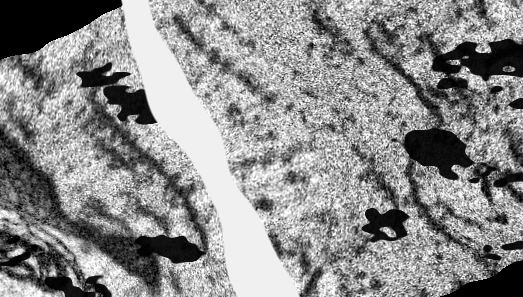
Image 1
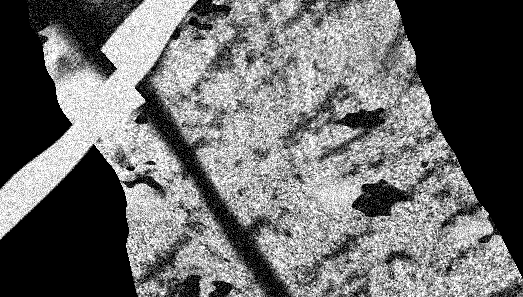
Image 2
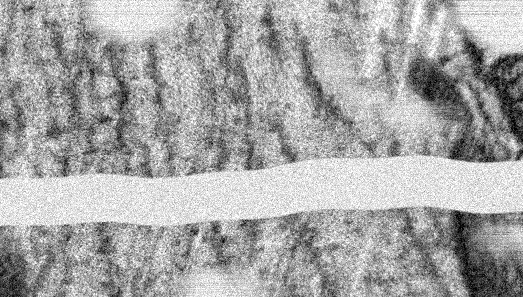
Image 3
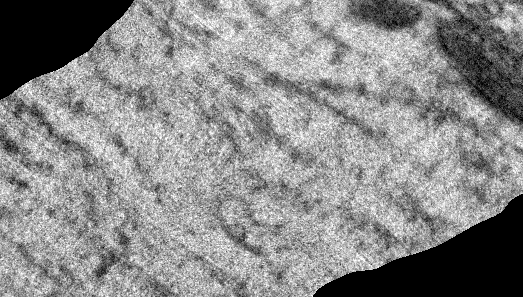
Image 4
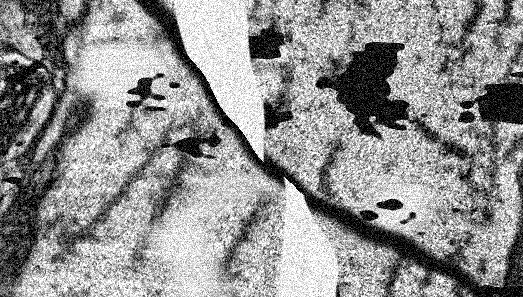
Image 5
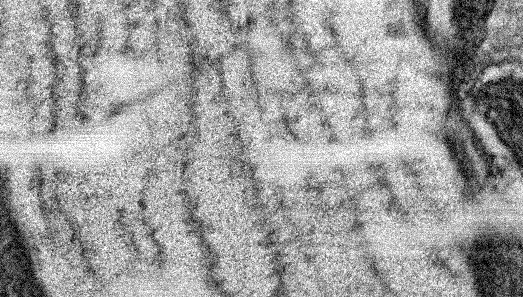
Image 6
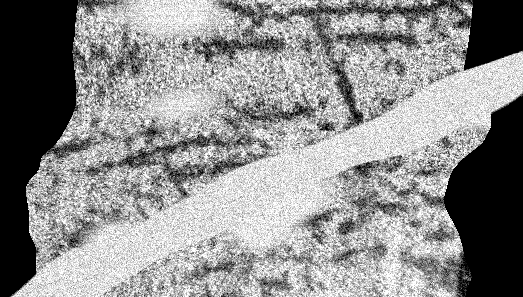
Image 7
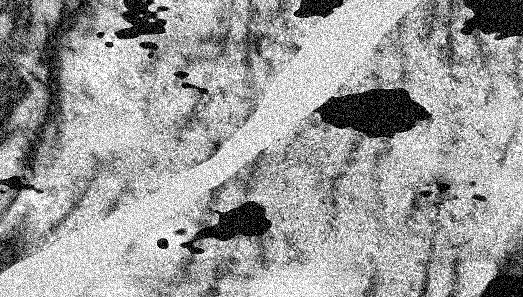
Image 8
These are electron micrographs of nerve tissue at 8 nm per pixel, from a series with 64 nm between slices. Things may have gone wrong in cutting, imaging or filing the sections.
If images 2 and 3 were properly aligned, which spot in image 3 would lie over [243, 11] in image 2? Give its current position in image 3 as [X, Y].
[417, 217]

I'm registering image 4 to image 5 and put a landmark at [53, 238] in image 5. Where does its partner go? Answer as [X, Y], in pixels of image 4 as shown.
[465, 101]

